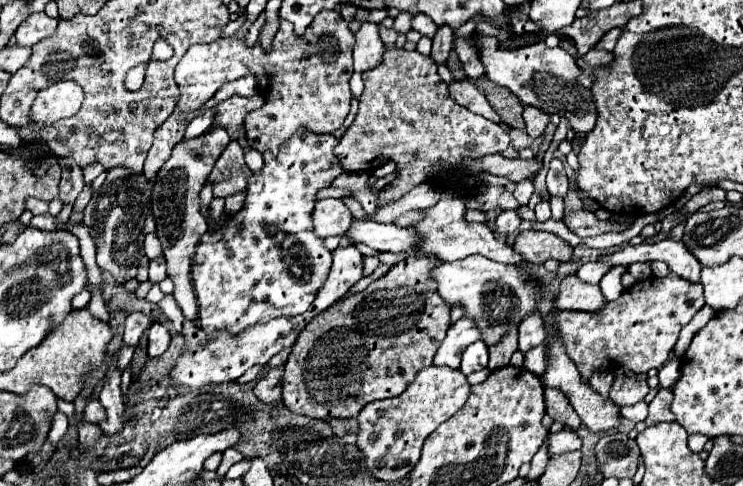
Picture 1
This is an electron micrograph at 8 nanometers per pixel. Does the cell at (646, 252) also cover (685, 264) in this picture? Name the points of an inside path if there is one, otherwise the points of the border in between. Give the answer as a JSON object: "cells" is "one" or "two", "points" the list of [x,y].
{"cells":"one","points":[[664,254]]}

